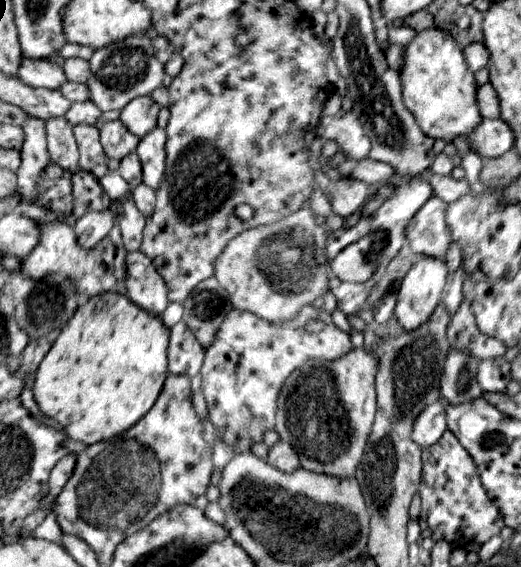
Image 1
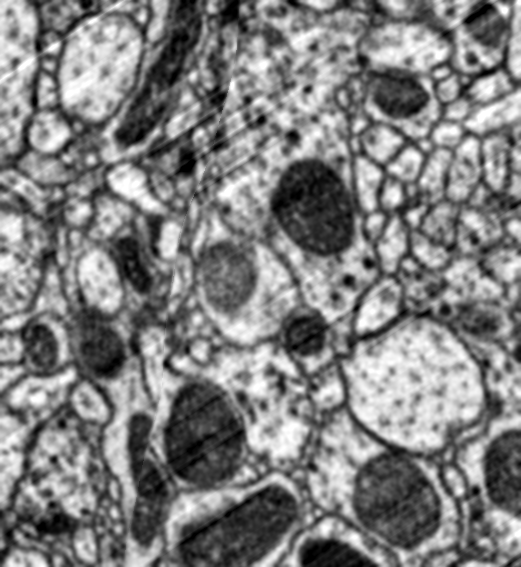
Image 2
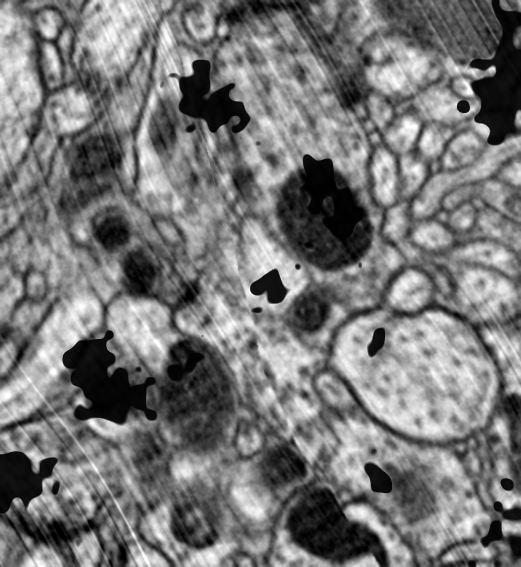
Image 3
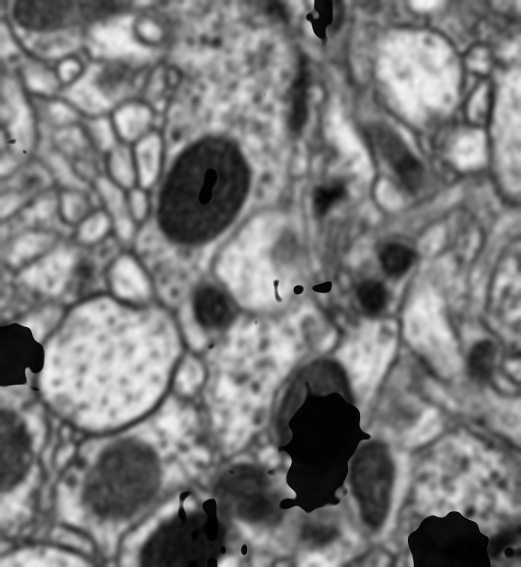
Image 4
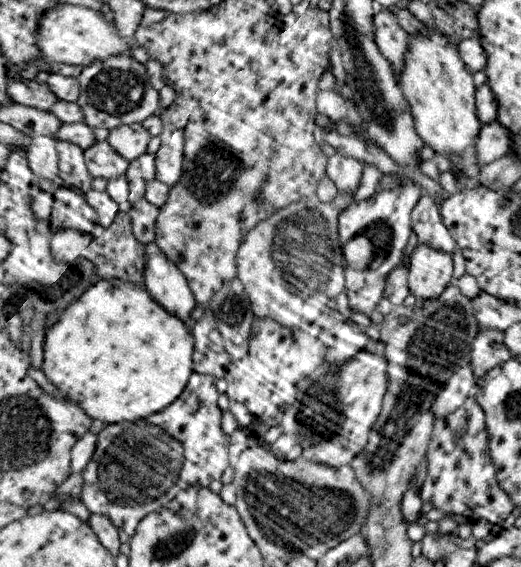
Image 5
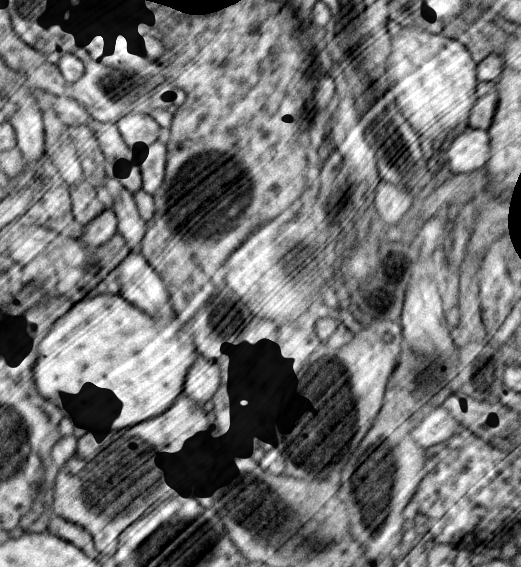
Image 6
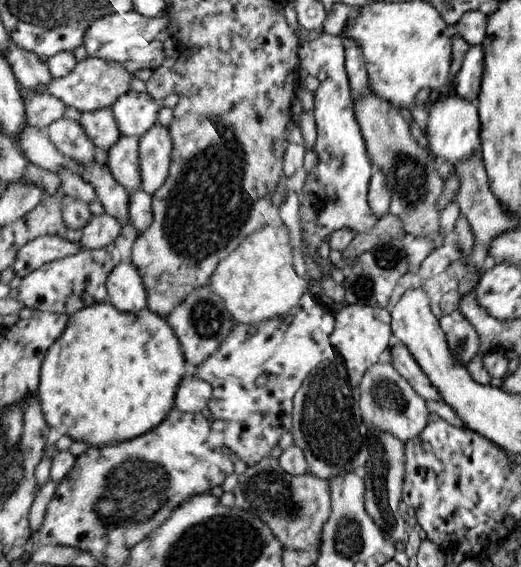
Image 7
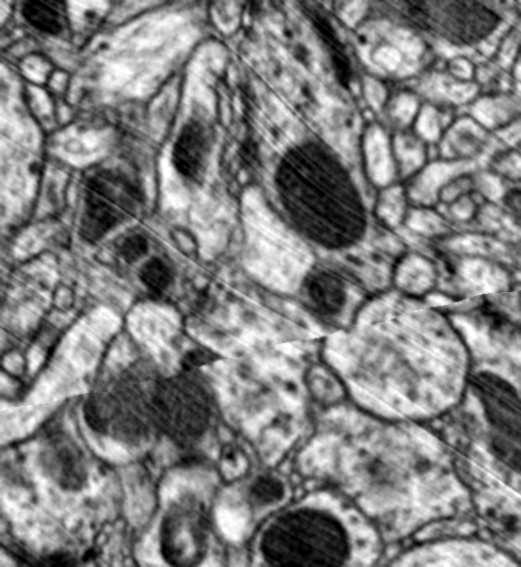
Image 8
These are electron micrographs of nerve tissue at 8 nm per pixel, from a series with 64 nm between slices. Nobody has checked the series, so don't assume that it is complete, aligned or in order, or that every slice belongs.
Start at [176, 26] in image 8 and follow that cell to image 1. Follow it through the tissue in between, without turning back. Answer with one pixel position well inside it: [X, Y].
[435, 82]

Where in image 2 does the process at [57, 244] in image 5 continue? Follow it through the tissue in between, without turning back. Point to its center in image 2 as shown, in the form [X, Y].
[432, 256]

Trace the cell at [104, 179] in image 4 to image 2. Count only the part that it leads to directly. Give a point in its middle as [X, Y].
[392, 245]

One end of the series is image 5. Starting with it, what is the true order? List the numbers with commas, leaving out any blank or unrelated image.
5, 1, 2, 6, 4, 7, 3, 8

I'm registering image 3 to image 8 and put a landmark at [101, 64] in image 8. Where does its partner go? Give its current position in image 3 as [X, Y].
[97, 25]

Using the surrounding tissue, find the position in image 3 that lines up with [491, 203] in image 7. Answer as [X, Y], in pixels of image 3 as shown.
[16, 172]

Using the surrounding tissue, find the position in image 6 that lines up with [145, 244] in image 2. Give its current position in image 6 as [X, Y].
[380, 269]

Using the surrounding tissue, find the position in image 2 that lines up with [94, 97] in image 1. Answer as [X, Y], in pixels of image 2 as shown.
[429, 120]

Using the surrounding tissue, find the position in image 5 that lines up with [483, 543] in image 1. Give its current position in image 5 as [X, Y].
[493, 528]

